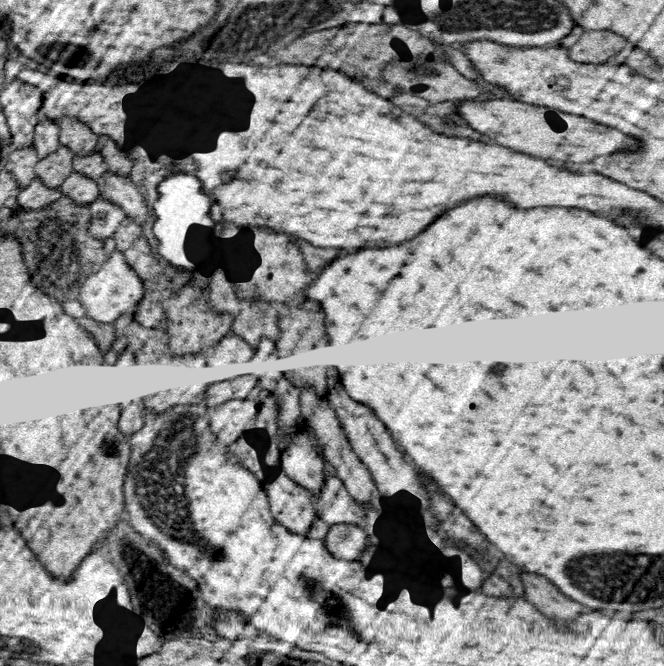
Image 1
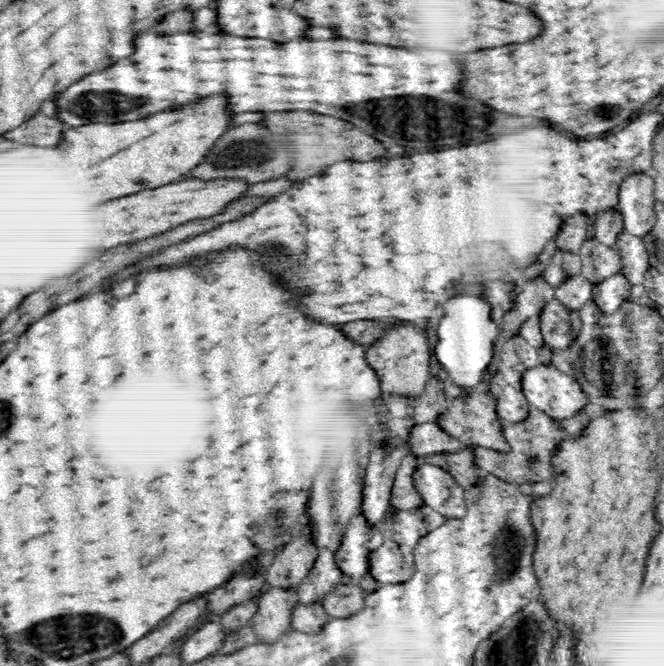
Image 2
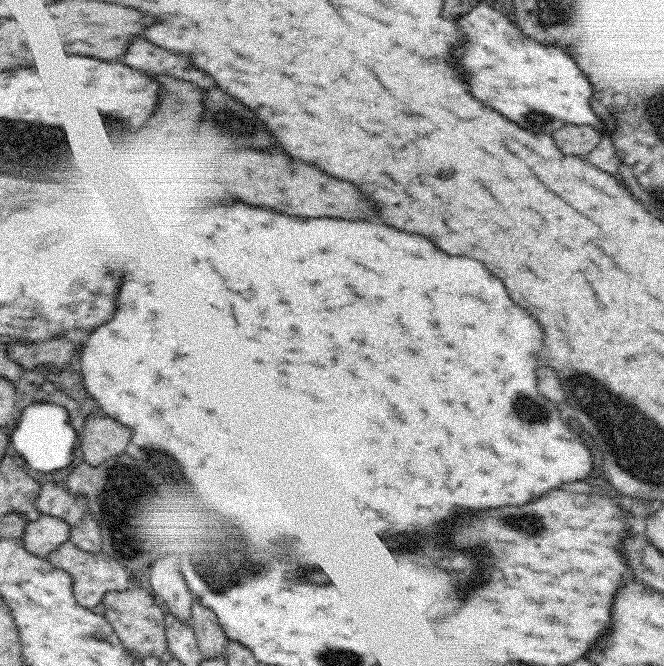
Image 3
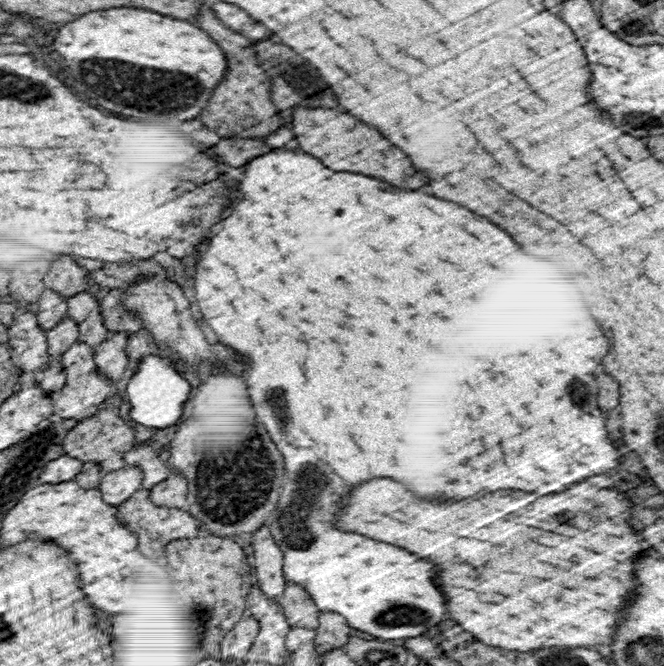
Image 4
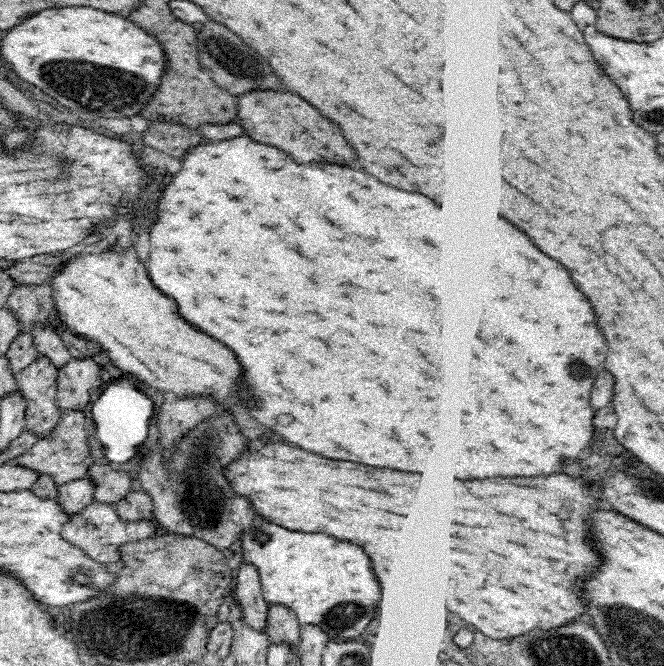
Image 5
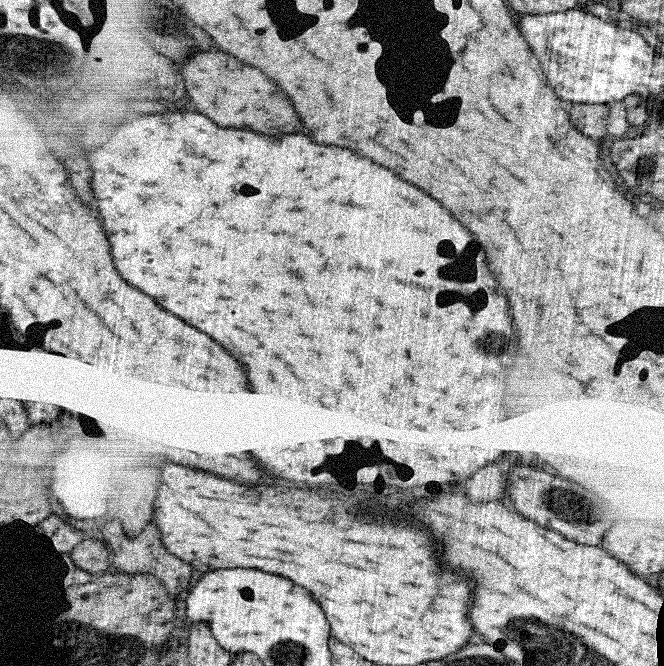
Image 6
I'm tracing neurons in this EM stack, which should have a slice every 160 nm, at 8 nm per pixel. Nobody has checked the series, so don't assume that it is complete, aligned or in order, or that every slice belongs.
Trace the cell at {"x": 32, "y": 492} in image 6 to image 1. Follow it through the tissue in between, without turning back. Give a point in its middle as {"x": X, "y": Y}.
{"x": 189, "y": 324}

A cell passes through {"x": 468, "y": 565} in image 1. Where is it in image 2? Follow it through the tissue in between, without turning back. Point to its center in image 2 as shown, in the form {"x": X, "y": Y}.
{"x": 207, "y": 643}

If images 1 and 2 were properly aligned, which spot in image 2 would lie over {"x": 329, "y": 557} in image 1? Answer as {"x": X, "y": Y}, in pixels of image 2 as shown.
{"x": 339, "y": 606}

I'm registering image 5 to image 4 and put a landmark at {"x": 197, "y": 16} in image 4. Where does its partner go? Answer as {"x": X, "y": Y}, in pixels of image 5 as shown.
{"x": 162, "y": 15}

